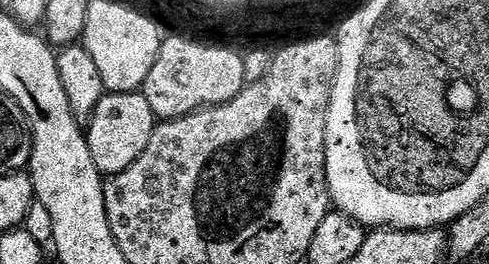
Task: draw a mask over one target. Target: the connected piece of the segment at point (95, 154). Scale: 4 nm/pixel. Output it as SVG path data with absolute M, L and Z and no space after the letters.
M141 91L131 93L106 93L95 109L92 119L88 120L85 139L91 149L91 158L100 169L102 176L108 177L123 173L123 169L135 165L151 141L151 133L157 128L159 120L153 114L147 97Z

